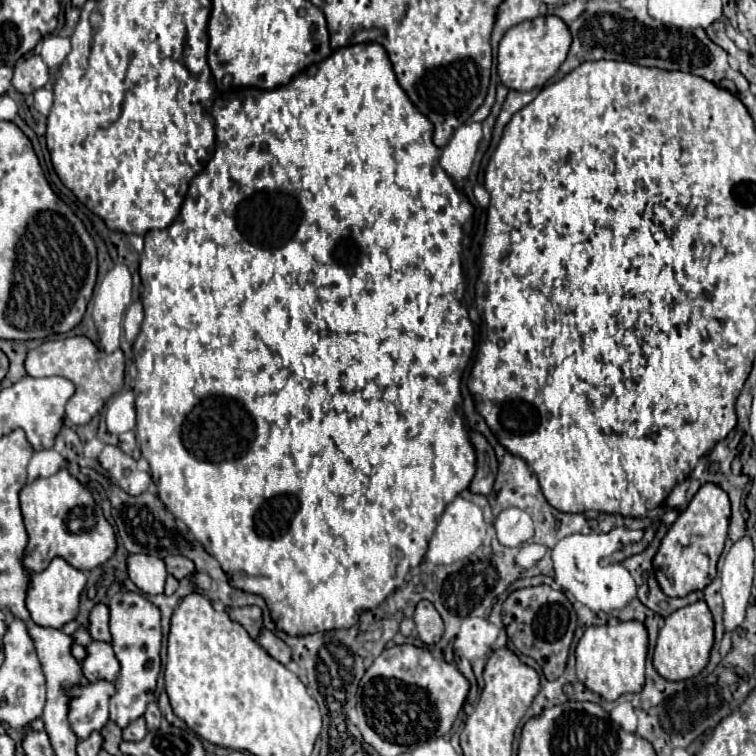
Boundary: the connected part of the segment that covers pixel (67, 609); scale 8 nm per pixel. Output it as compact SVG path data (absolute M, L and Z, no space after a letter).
M55 557L45 571L29 575L29 587L27 587L25 605L27 605L29 613L31 613L31 619L39 627L61 629L67 621L71 621L71 619L77 617L79 595L81 595L85 583L87 583L87 579L83 575L83 571L77 571L65 559Z

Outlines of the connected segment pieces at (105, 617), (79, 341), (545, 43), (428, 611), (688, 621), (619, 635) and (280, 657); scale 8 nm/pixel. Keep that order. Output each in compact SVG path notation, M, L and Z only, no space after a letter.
M95 605L89 613L89 627L87 627L89 635L95 641L111 641L111 633L109 633L109 609L107 605Z
M65 337L47 341L27 353L25 371L31 377L49 377L59 375L69 379L75 385L75 395L67 401L65 419L73 425L85 425L93 419L93 415L105 405L105 401L123 387L123 351L115 351L111 355L99 351L91 339L87 337Z
M545 15L535 17L531 21L523 21L511 27L499 43L497 75L507 89L531 91L535 87L543 87L567 57L569 45L571 45L571 33L567 31L567 25L559 17Z
M419 601L413 615L419 639L425 645L435 645L443 635L443 619L429 601Z
M697 601L687 605L665 619L665 625L659 629L657 645L653 651L653 667L663 675L667 681L685 681L689 677L699 675L707 661L713 647L713 619L705 601Z
M625 621L615 625L593 625L589 627L577 649L577 679L593 693L601 695L605 701L615 701L623 693L639 693L645 683L645 657L647 657L647 629L643 623Z
M261 629L259 637L257 637L257 643L259 643L273 659L277 659L279 663L287 665L287 663L291 661L291 651L289 651L289 647L287 647L277 635L273 635L271 631Z

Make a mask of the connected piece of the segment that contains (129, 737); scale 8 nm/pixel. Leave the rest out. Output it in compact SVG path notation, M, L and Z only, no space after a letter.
M139 717L137 721L133 721L131 725L127 725L123 729L123 741L141 741L145 737L147 729L145 729L145 719Z

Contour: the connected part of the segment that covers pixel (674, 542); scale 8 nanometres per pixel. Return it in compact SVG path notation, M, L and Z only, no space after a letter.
M705 483L691 499L687 509L679 513L677 521L663 537L657 555L653 557L653 575L665 595L685 597L693 591L705 589L715 579L717 559L723 553L727 539L729 515L731 509L727 493L715 483Z

